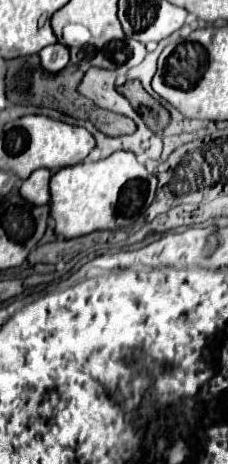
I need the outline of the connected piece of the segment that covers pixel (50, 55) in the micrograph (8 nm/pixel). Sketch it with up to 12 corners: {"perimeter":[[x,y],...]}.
{"perimeter":[[54,43],[40,51],[42,67],[58,73],[68,65],[68,49]]}

